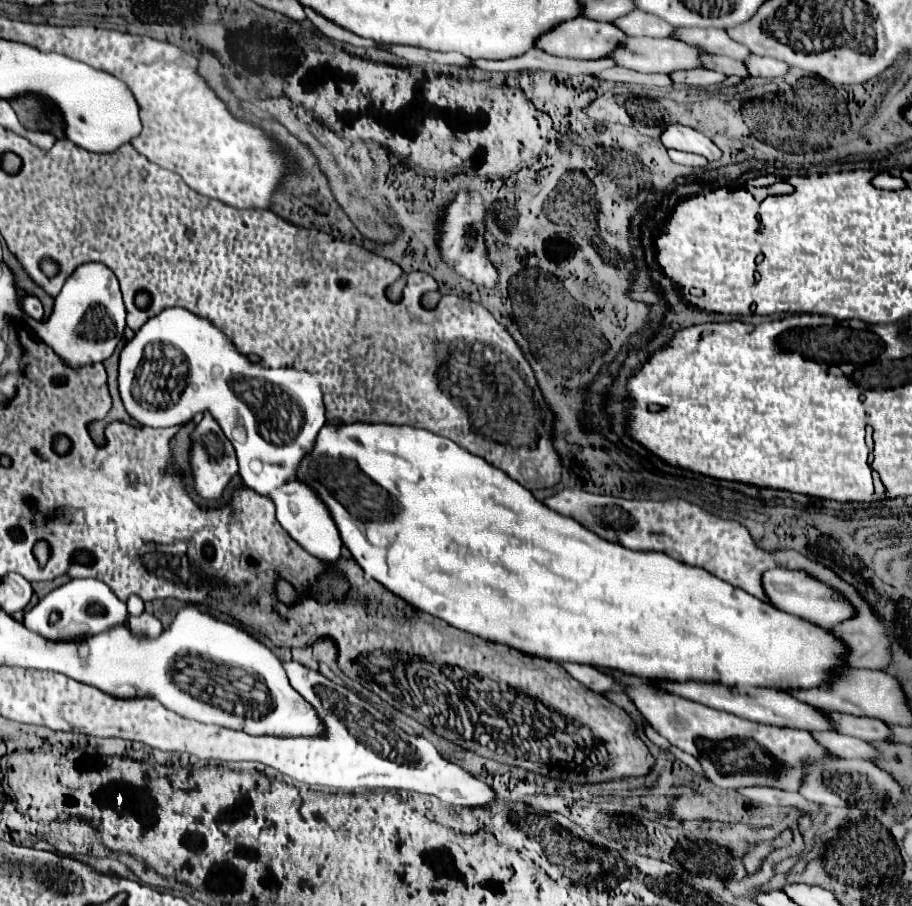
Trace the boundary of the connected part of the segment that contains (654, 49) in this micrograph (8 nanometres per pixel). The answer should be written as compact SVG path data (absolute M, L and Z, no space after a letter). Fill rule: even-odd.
M627 38L621 42L613 60L637 72L677 72L677 70L695 70L703 68L701 56L707 54L699 46L685 44L683 40L673 38Z

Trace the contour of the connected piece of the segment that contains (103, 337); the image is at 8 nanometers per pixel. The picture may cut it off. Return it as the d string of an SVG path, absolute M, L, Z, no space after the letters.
M101 262L81 264L67 278L47 320L38 322L28 316L24 320L61 360L65 360L69 368L103 362L113 354L125 330L125 306L121 300L119 280L111 268Z

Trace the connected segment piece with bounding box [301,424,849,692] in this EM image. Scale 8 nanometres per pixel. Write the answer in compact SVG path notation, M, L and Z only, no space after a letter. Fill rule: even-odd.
M327 424L319 432L315 450L303 460L301 478L305 482L313 482L317 494L325 500L325 504L329 504L329 510L333 512L343 544L349 548L351 556L359 562L365 574L369 574L387 590L413 604L417 610L441 618L447 624L465 630L469 634L475 634L483 640L511 646L529 656L539 656L553 662L601 666L629 676L633 674L649 682L697 680L697 682L721 682L735 688L773 688L779 692L823 688L837 676L837 670L847 666L847 656L849 656L847 644L835 634L831 634L827 628L821 628L801 616L787 614L775 608L773 604L763 602L757 596L749 596L745 590L735 588L725 580L719 580L707 570L677 562L663 552L655 552L655 550L637 552L637 550L623 548L617 542L607 542L601 536L593 534L589 528L583 528L577 520L565 518L559 512L547 508L517 480L511 480L503 470L497 470L481 456L471 454L469 450L433 432L417 430L411 426L393 426L393 424L347 424L339 428Z

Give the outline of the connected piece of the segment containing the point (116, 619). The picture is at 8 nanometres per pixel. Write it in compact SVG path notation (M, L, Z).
M75 578L59 586L57 590L49 592L33 610L25 612L23 624L29 630L51 640L81 640L81 636L105 632L105 628L113 628L113 624L121 624L125 618L127 618L125 602L121 602L107 584L95 578Z

